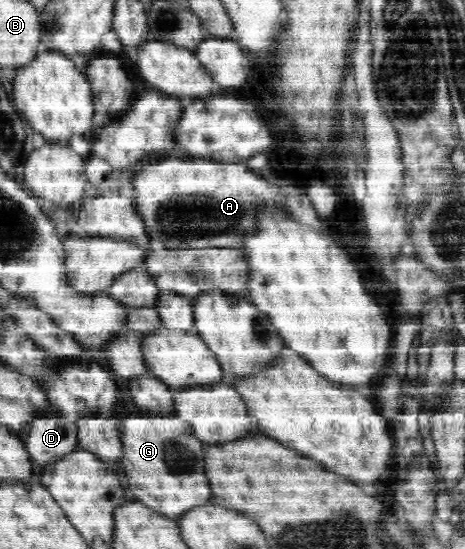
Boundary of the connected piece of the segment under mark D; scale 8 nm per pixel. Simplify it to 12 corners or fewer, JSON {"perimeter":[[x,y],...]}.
{"perimeter":[[58,414],[23,432],[37,466],[77,452],[76,422]]}

